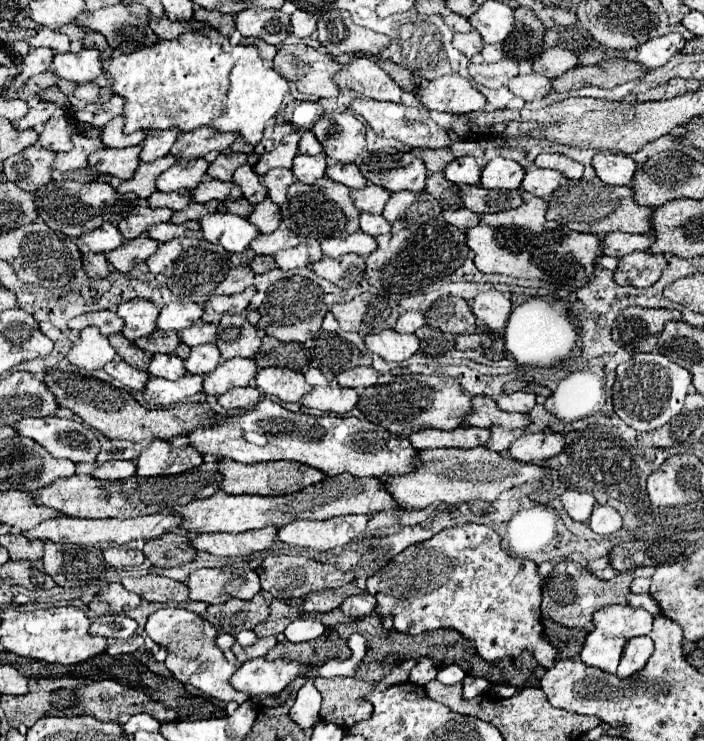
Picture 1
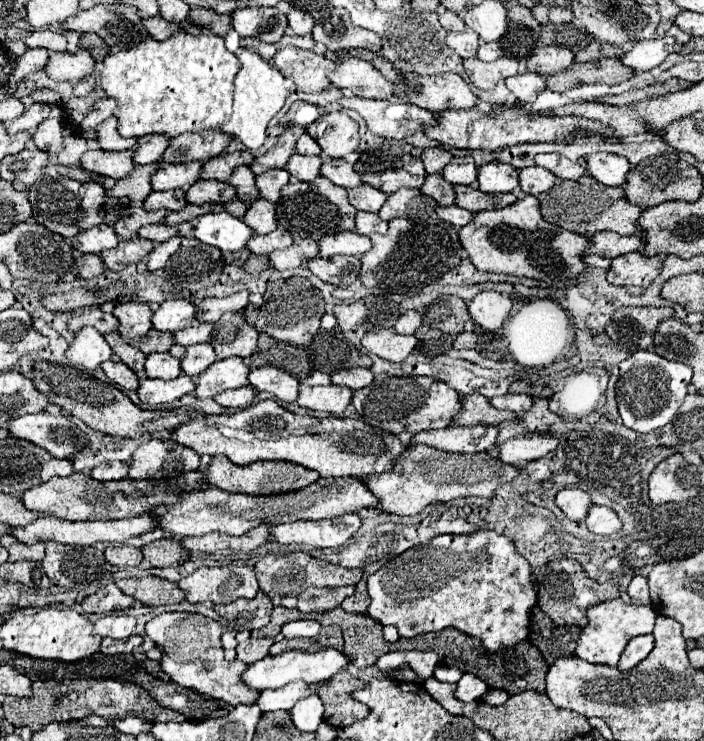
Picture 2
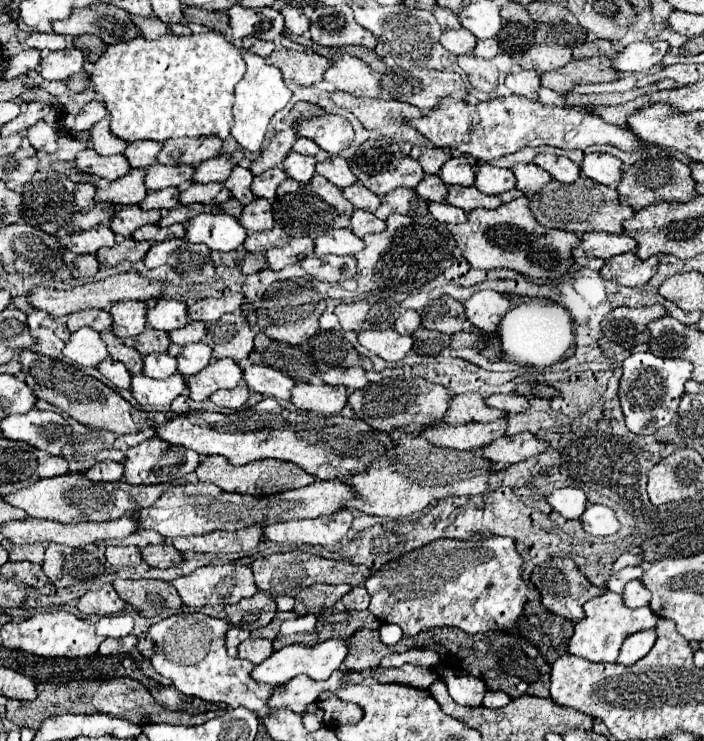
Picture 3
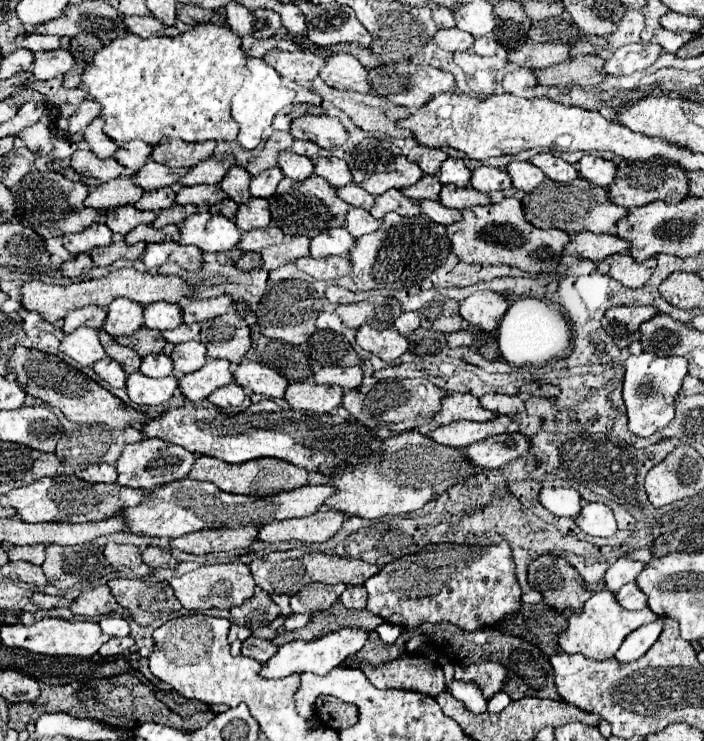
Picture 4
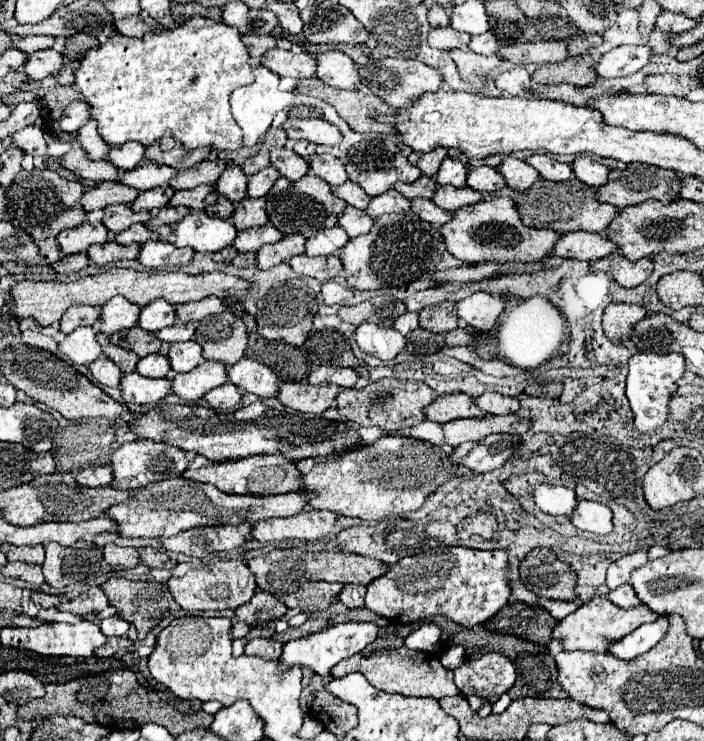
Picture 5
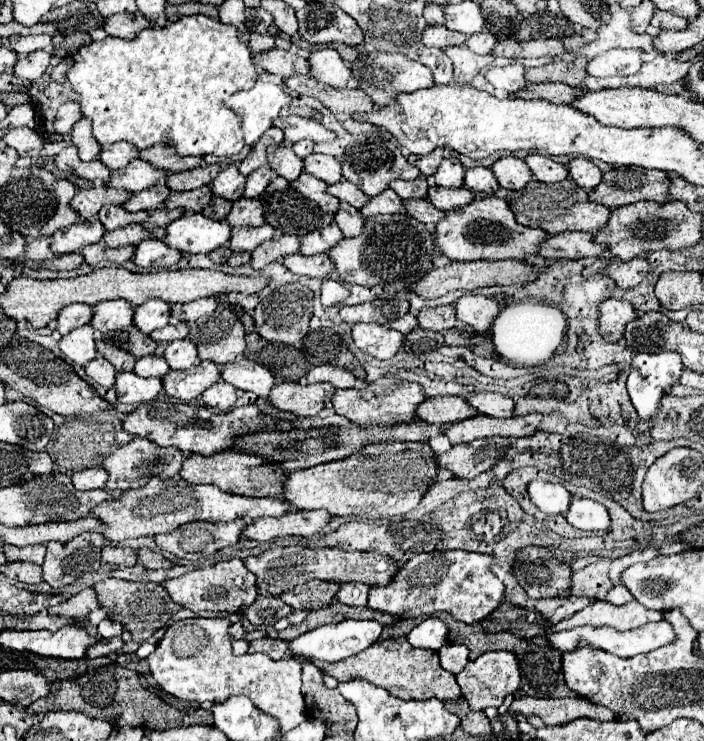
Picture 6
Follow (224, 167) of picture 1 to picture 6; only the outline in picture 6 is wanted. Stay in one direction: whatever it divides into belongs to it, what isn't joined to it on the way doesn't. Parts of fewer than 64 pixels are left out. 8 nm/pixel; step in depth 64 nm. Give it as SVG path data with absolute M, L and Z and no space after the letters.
M218 164L198 166L194 170L186 170L186 172L180 172L180 174L170 174L166 178L166 186L170 190L194 190L194 188L200 188L200 186L210 186L218 172L220 172Z

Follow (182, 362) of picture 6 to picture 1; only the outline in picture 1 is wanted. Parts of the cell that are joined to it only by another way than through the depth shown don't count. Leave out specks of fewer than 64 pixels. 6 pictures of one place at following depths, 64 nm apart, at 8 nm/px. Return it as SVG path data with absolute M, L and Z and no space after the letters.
M202 344L194 346L190 350L190 356L186 358L186 370L190 374L206 374L212 372L220 362L220 352L214 344Z

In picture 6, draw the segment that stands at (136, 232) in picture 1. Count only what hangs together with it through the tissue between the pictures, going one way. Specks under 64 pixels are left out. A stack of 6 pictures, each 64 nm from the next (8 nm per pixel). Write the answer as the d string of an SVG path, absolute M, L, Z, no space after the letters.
M104 206L104 208L100 208L98 218L106 230L118 230L132 222L138 222L138 224L144 222L148 218L148 212L144 212L144 210L126 212L122 206Z

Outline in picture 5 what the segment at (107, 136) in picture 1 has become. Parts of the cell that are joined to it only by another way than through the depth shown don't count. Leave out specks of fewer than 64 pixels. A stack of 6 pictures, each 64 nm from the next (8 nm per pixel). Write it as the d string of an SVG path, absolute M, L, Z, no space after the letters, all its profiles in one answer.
M90 118L78 132L76 132L76 140L80 142L82 150L86 152L86 156L90 160L104 160L110 146L98 136L96 132L96 122Z

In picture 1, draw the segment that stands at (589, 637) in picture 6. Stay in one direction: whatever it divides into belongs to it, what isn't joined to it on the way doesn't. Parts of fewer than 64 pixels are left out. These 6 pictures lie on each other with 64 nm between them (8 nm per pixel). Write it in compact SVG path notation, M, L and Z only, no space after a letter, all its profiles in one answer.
M642 636L642 638L632 638L624 644L624 652L622 652L622 660L618 666L618 676L620 678L628 678L634 672L642 670L644 664L648 662L648 656L652 656L654 652L654 644L650 636Z

